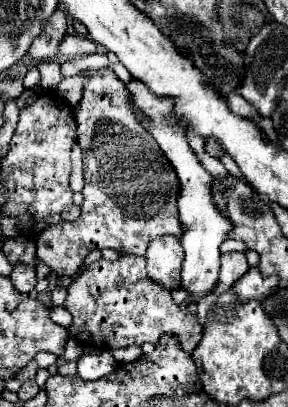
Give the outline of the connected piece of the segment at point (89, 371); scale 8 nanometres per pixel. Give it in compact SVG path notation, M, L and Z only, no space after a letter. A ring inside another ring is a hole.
M108 350L84 354L78 360L78 376L82 376L84 380L98 380L114 372L114 368L116 368L116 362Z

